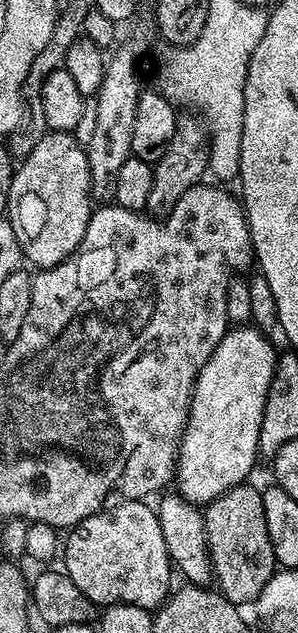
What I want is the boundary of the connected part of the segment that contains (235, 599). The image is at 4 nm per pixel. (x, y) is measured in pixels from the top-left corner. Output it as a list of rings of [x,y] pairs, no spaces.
[[[248,486],[231,487],[203,508],[215,586],[220,594],[237,605],[252,605],[278,570],[274,545],[270,545],[270,529],[266,529],[264,496],[259,486]]]

